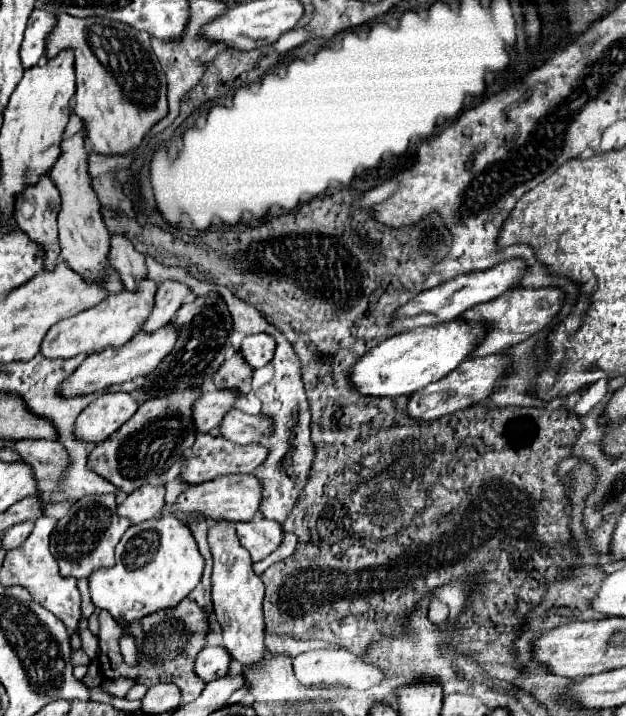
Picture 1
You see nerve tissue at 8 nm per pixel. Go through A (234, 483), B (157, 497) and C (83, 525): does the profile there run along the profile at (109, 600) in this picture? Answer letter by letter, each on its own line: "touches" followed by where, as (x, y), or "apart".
A: touches (180, 519)
B: touches (146, 520)
C: touches (113, 553)

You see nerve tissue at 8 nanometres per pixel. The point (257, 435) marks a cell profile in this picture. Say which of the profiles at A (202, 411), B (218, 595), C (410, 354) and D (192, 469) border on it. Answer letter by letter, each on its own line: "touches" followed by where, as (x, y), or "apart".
A: touches (223, 417)
B: apart
C: apart
D: touches (237, 443)

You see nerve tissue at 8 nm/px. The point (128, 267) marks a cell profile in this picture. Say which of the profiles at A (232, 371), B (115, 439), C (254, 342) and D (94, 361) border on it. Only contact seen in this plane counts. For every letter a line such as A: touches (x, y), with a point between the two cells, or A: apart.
A: apart
B: apart
C: apart
D: apart

